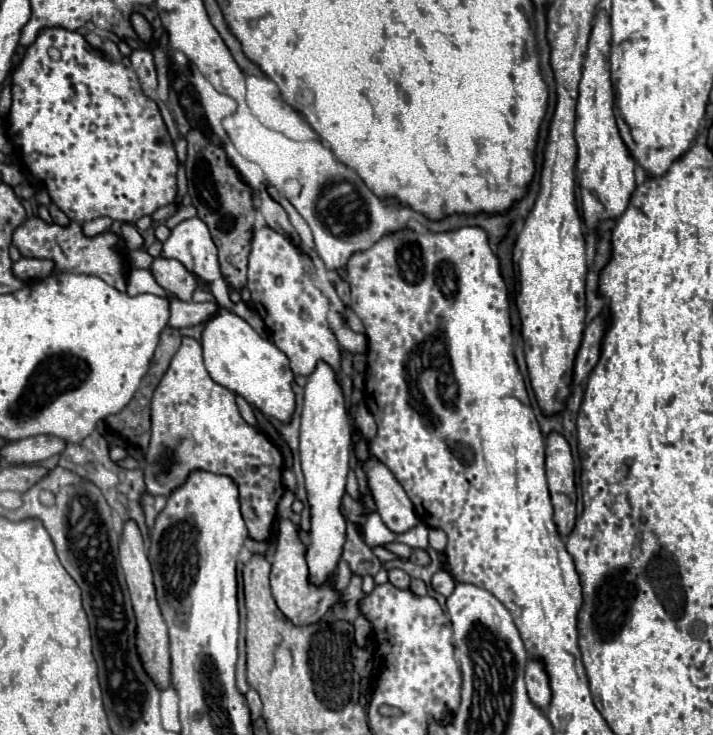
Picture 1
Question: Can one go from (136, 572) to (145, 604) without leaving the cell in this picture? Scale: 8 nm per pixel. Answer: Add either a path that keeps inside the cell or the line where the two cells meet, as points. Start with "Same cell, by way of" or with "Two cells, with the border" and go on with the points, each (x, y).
Same cell, by way of (141, 588)

